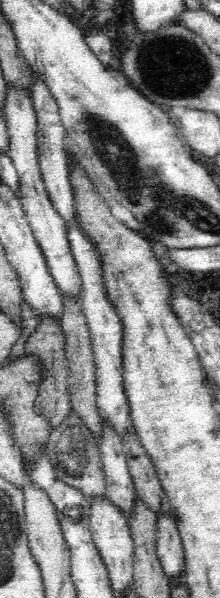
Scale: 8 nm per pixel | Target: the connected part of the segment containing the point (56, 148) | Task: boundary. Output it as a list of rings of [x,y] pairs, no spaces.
[[[32,71],[32,77],[34,77],[34,84],[32,84],[34,88],[32,88],[30,96],[37,118],[37,151],[41,175],[53,208],[60,214],[61,219],[64,219],[65,226],[70,227],[74,219],[75,204],[72,185],[70,185],[68,180],[68,168],[70,166],[68,166],[65,158],[67,131],[61,123],[58,104],[51,96],[49,88],[46,88],[42,80],[38,80],[36,72]]]

